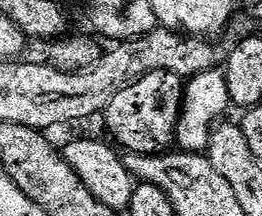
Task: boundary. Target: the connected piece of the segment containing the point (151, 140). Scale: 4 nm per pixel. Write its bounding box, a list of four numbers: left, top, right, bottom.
[107,71,185,155]

